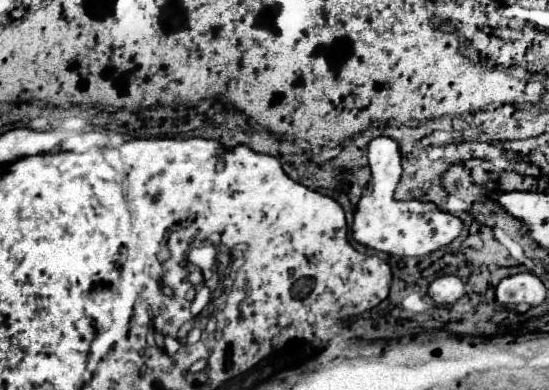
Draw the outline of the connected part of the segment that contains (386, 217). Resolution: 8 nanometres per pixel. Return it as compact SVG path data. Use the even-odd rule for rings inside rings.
M377 137L369 145L369 167L373 173L373 191L359 199L355 207L351 235L357 243L399 257L429 255L463 231L463 221L451 213L441 211L431 201L395 201L393 193L402 174L399 145L389 137Z

